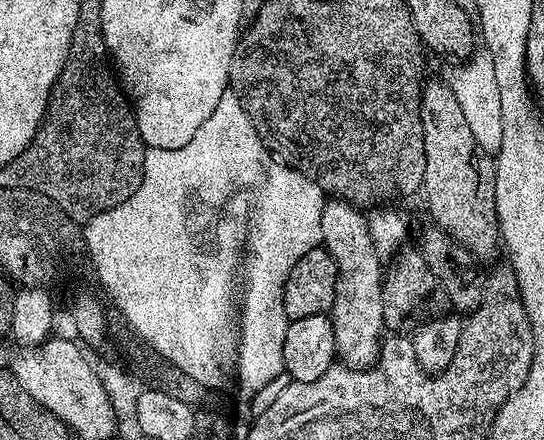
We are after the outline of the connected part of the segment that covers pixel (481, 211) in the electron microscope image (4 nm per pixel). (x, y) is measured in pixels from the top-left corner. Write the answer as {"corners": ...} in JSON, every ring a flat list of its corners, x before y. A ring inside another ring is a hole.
{"corners":[[425,79,420,90,420,121,426,146,426,174,422,197,428,203,428,212,435,227,441,228,450,238,457,240,470,254,481,262,487,262,496,251,501,251,500,223,496,213,494,198,494,182,496,181,496,166,493,157,474,139,470,130,470,122,462,114,462,106,458,106,458,98,454,98,451,83,440,80]]}

